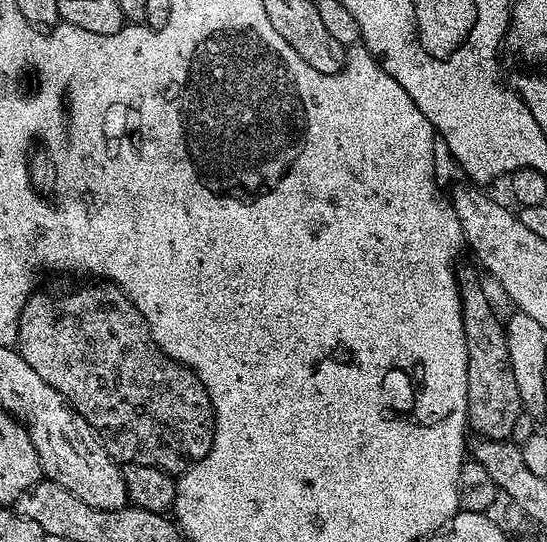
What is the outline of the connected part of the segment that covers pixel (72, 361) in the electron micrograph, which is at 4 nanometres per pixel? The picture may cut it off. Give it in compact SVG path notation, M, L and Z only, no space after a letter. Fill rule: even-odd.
M99 286L103 287L79 287L76 291L63 291L60 295L50 295L49 292L42 291L42 289L36 290L28 299L27 304L23 306L23 312L19 318L19 342L17 344L19 355L25 357L25 361L29 361L29 365L33 365L34 371L44 381L49 381L49 385L53 385L53 389L57 389L57 393L61 393L67 398L67 402L75 408L78 415L85 417L85 421L89 421L89 425L103 443L104 449L115 458L116 463L120 465L124 463L153 465L157 469L172 473L187 471L194 463L207 456L213 445L215 410L209 401L209 393L205 389L205 385L201 385L199 378L188 367L183 366L175 359L170 359L157 345L157 341L153 341L153 333L149 329L145 317L120 287Z

